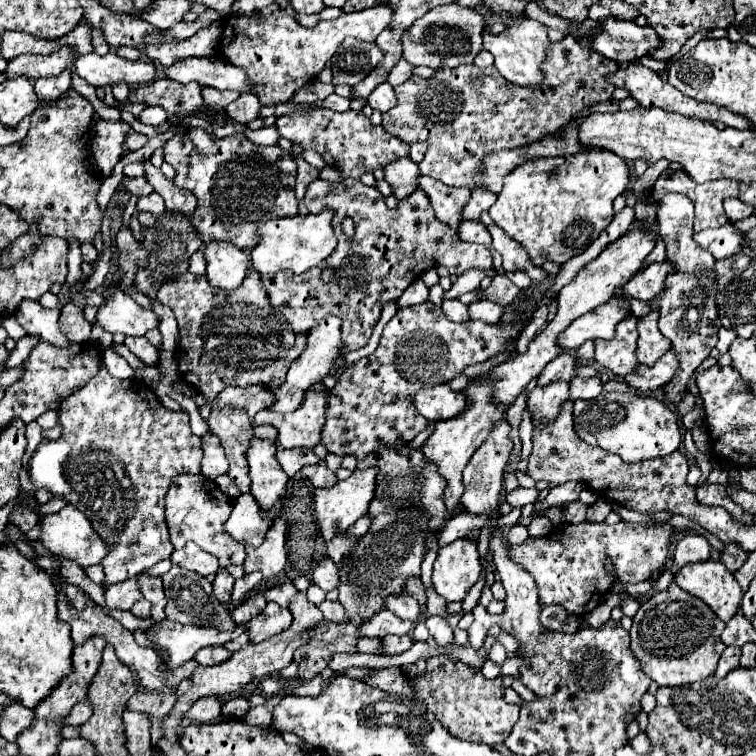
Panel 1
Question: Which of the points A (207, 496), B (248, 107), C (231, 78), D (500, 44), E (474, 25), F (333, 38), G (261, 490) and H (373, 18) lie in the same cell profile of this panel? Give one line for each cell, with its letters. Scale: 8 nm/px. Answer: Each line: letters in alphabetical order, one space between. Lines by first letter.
A
B
C
D
E
F H
G

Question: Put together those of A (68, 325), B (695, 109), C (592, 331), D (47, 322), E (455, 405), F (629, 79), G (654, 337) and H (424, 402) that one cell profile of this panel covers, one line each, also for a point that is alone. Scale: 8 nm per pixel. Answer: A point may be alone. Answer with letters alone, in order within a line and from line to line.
A
B F
C
D
E H
G

